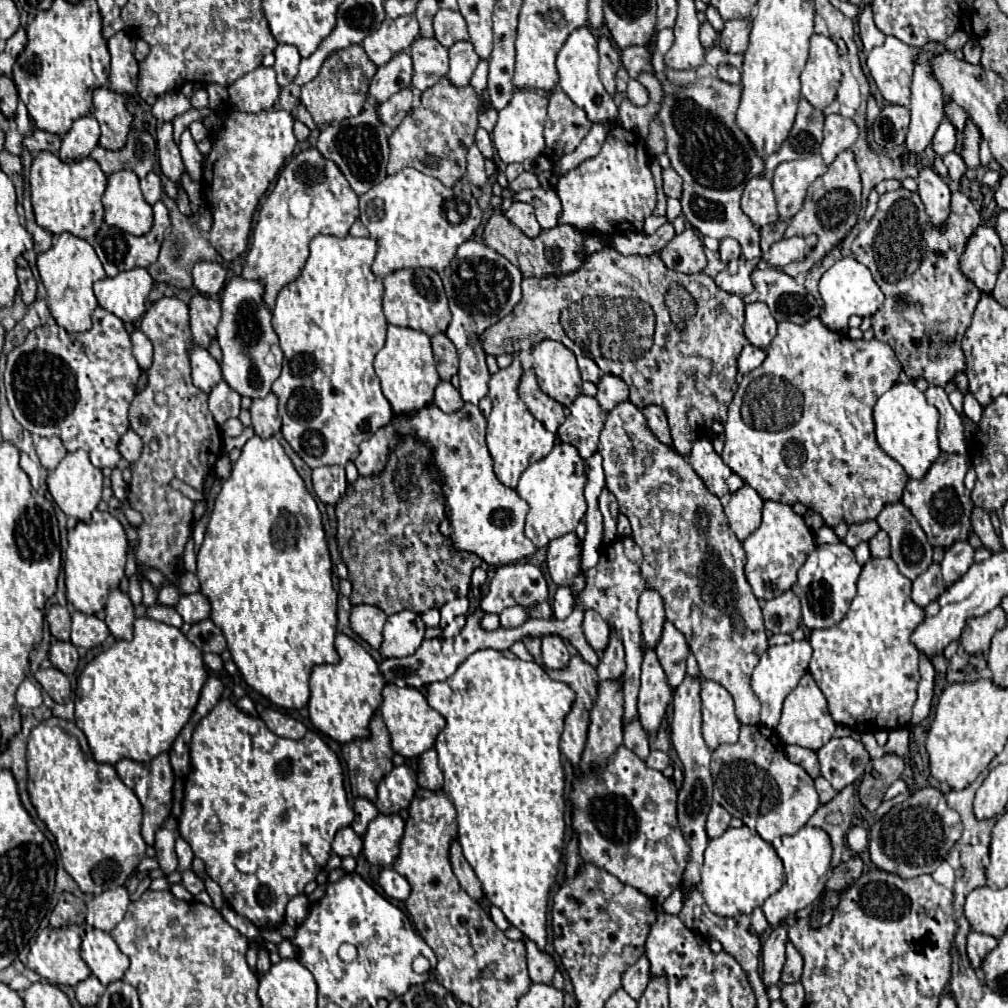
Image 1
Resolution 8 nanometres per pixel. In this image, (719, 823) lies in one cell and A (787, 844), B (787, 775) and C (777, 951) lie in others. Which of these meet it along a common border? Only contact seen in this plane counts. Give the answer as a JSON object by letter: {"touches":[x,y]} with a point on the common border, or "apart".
{"A":"apart","B":{"touches":[723,808]},"C":"apart"}

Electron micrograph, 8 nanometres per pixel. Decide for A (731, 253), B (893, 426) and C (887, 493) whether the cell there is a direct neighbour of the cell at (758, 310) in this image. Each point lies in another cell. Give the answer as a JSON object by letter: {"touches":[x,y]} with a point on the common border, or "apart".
{"A":"apart","B":"apart","C":{"touches":[774,336]}}

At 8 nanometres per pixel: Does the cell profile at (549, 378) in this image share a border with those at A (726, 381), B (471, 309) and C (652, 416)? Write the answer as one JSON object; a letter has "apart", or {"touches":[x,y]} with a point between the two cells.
{"A":{"touches":[555,340]},"B":"apart","C":"apart"}

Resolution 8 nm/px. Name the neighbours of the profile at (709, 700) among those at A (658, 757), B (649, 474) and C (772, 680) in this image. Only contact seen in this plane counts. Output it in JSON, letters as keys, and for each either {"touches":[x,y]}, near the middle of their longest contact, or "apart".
{"A":"apart","B":{"touches":[729,694]},"C":"apart"}

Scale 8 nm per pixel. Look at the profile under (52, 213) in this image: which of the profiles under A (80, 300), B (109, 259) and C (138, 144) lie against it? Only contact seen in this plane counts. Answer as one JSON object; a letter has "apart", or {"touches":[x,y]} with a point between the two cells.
{"A":{"touches":[74,235]},"B":{"touches":[97,230]},"C":{"touches":[99,165]}}

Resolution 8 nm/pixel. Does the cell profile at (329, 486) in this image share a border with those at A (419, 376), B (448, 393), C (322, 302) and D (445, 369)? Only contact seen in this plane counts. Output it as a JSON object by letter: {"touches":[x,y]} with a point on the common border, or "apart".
{"A":"apart","B":"apart","C":{"touches":[328,465]},"D":"apart"}

